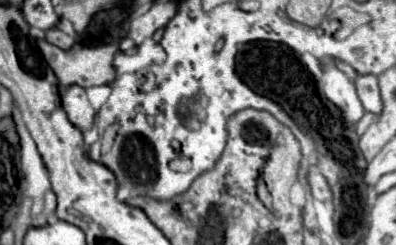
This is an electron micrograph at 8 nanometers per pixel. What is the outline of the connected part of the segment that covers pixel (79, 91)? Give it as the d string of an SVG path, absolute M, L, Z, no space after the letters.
M70 86L64 94L62 94L62 108L68 114L68 120L80 128L80 130L90 130L94 126L94 118L96 112L92 108L92 104L86 98L84 88L80 86Z

